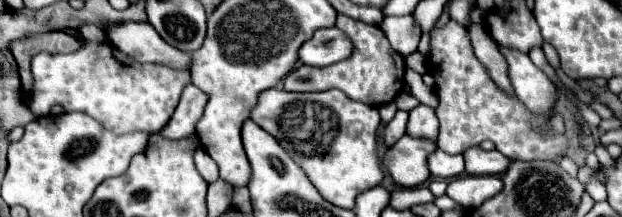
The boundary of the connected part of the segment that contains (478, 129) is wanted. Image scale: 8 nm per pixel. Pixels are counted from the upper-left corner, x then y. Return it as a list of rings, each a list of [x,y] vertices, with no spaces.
[[[450,20],[444,28],[432,30],[426,66],[436,80],[440,150],[448,154],[462,154],[484,140],[492,140],[496,150],[510,160],[554,160],[566,154],[568,138],[564,134],[542,134],[542,130],[548,128],[550,114],[532,114],[516,96],[508,96],[494,84],[486,66],[472,50],[466,26]]]

